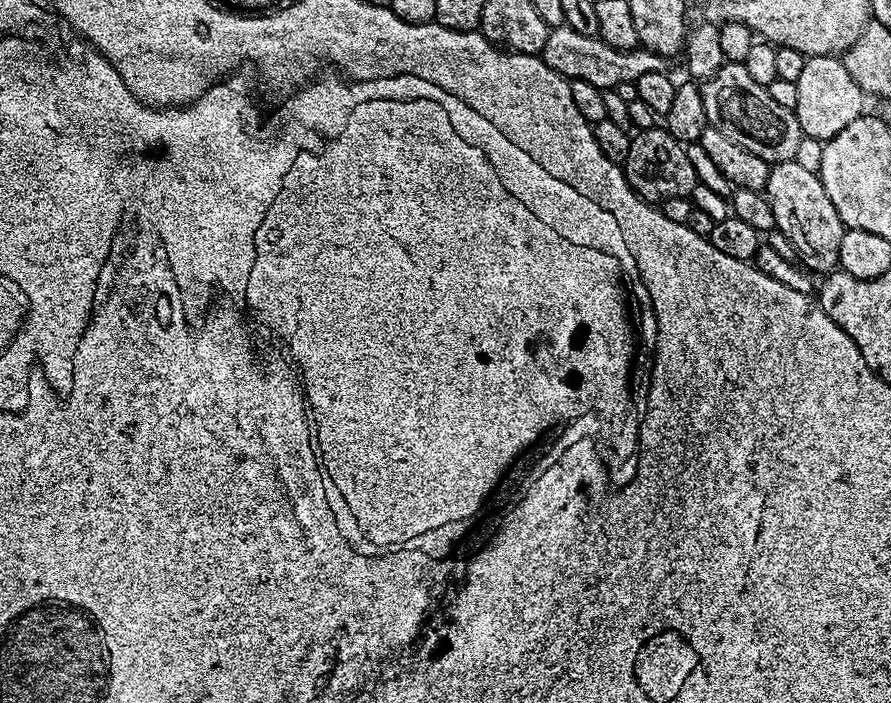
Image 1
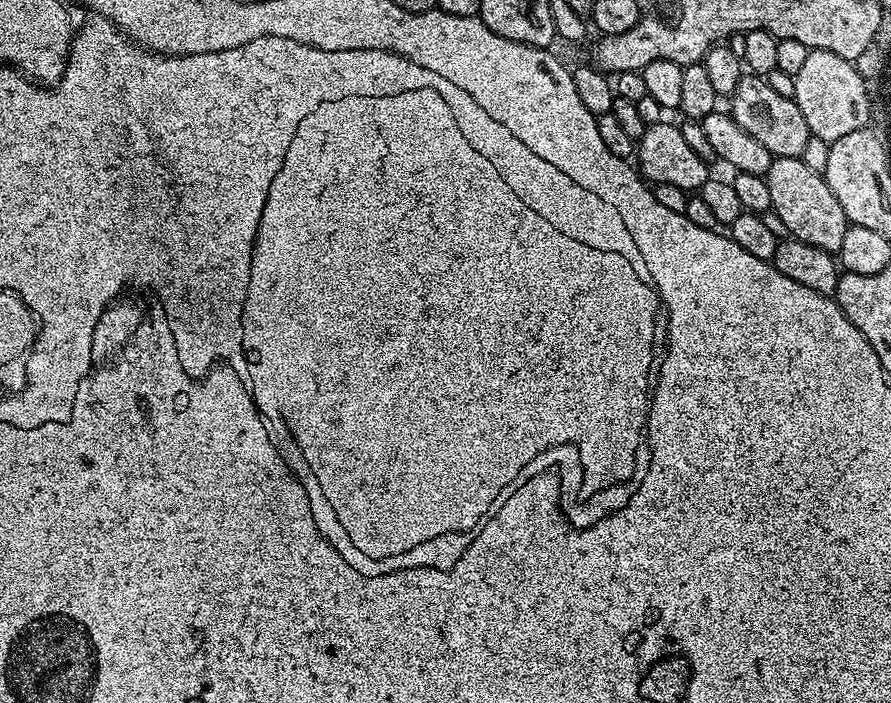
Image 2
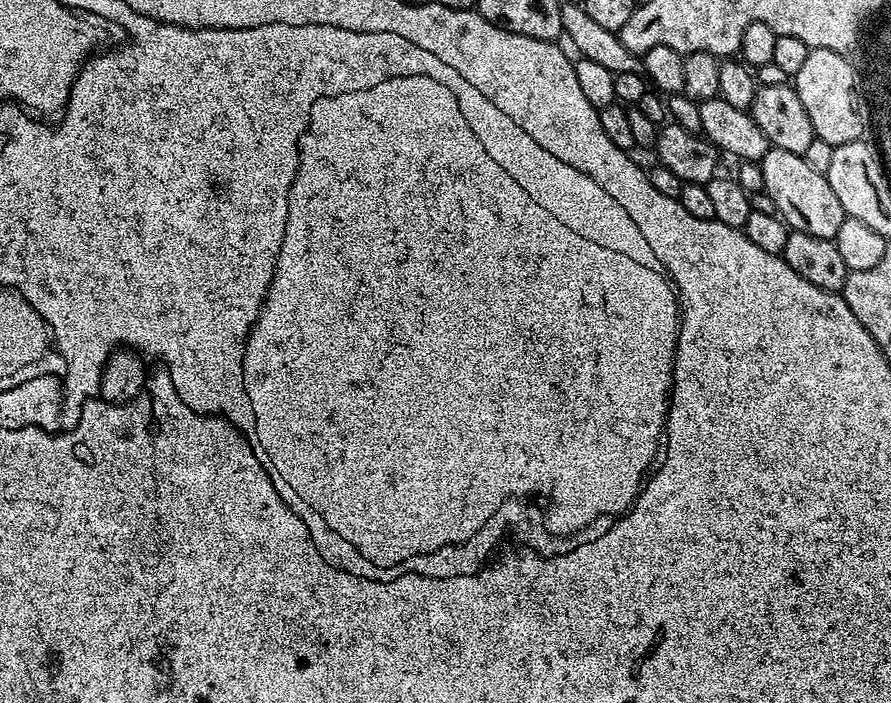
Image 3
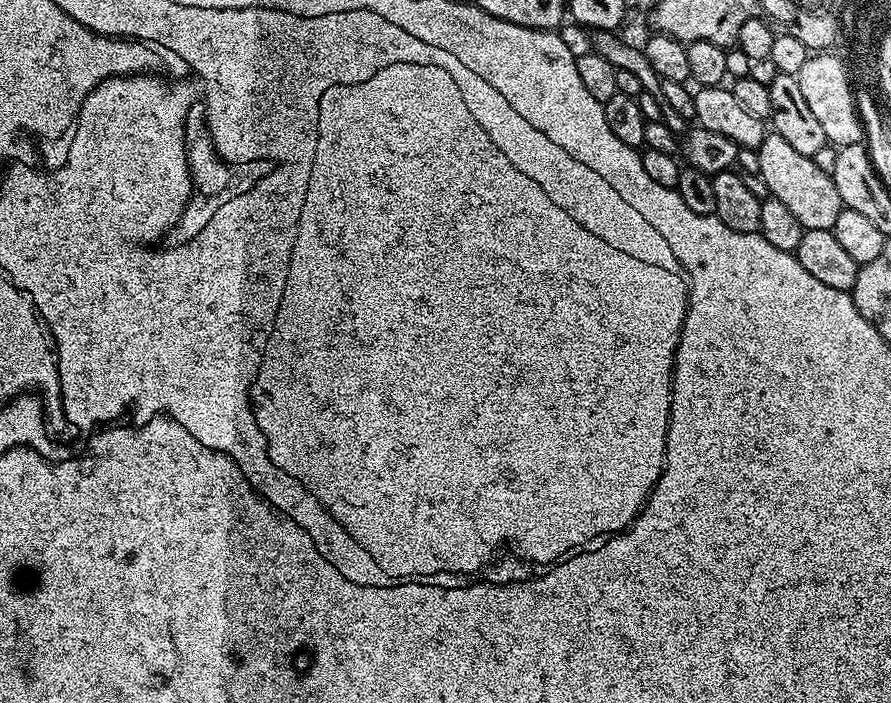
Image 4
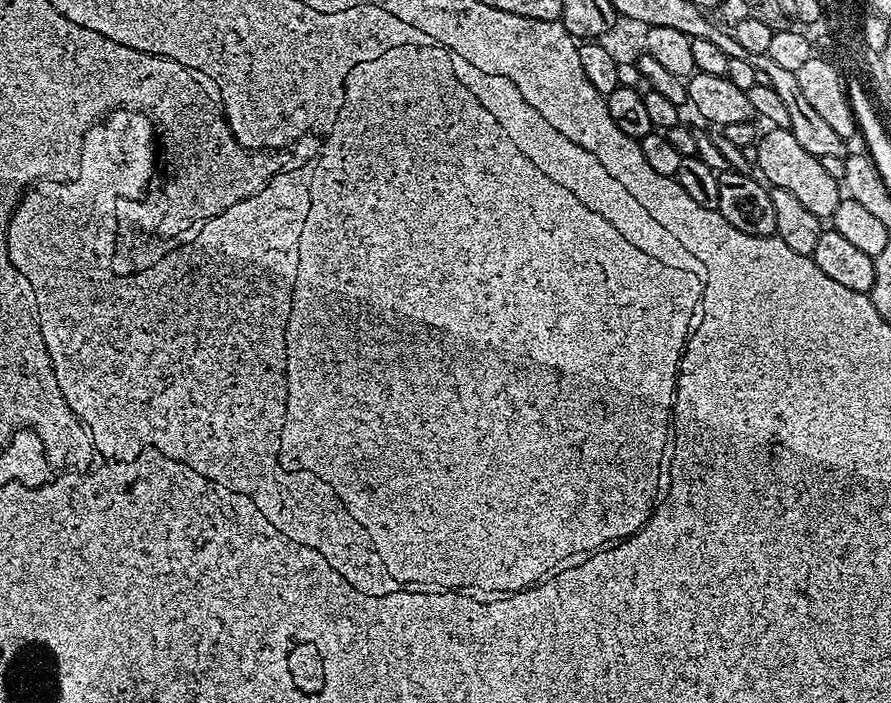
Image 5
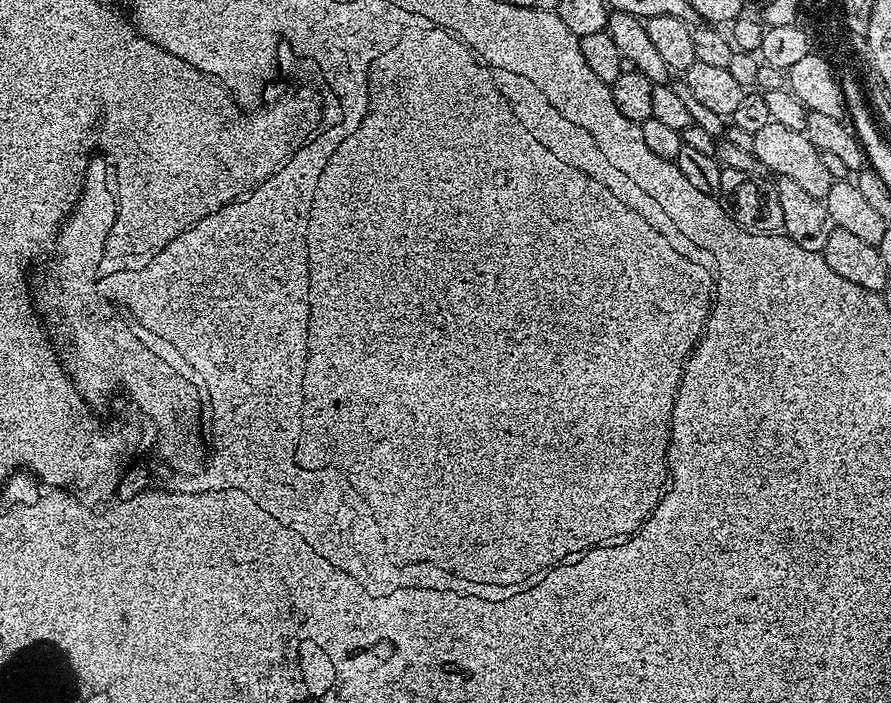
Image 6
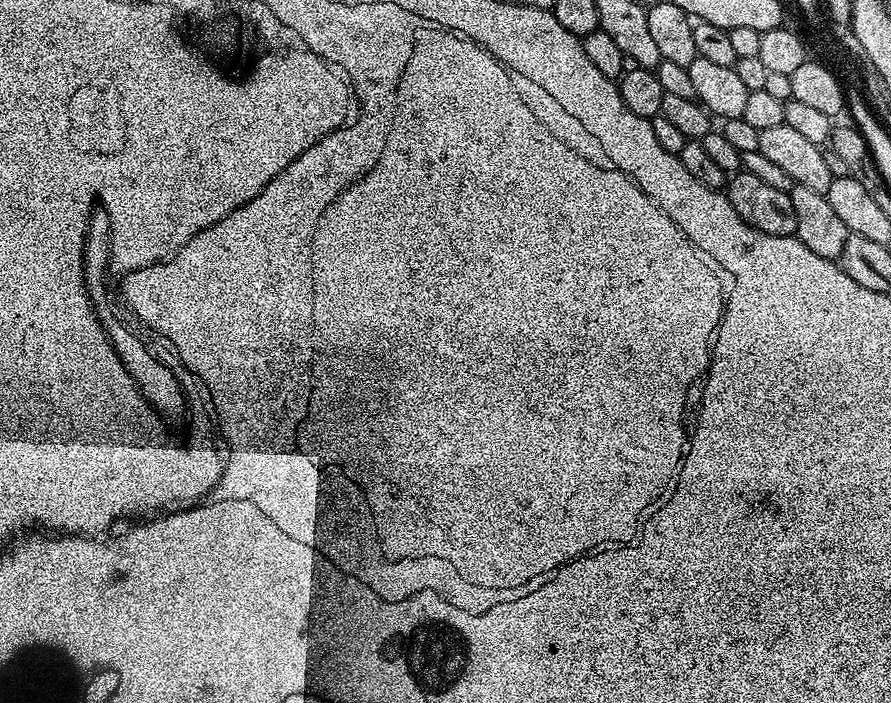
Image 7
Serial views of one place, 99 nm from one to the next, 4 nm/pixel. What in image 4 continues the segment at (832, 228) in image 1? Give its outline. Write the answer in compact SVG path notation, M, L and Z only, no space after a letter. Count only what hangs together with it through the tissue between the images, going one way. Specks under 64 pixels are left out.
M769 131L760 143L759 176L765 180L771 199L783 202L798 218L806 230L830 230L838 222L838 214L844 209L842 198L834 186L831 175L814 163L811 156L798 154L789 142L776 131Z

